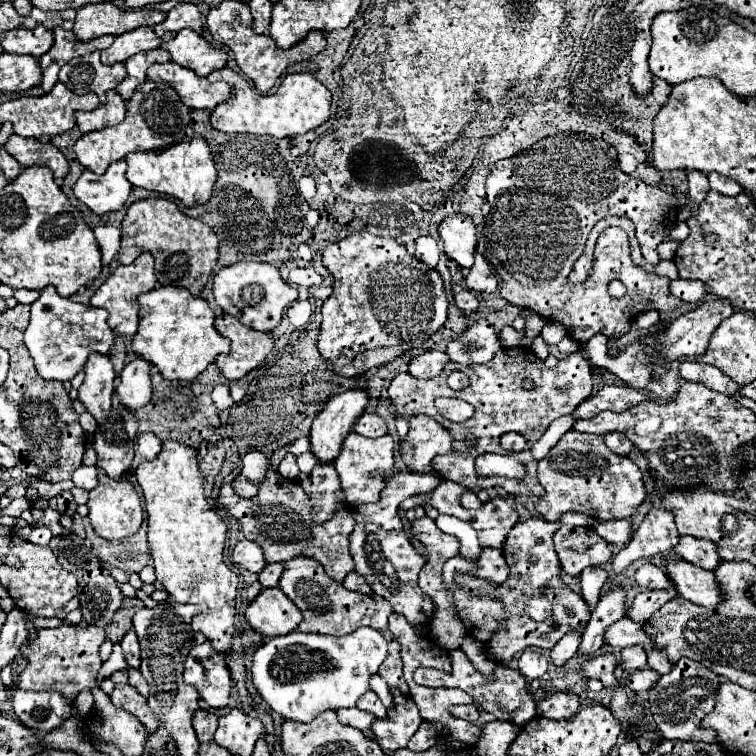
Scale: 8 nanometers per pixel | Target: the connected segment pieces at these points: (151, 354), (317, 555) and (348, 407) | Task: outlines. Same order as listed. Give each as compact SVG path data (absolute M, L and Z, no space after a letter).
M161 286L145 292L139 302L139 330L133 336L133 352L159 366L159 372L167 380L195 380L207 364L215 362L217 354L225 354L231 342L215 330L215 314L207 300L193 296L185 288Z
M251 450L241 458L241 470L251 484L257 486L253 498L243 498L233 490L233 482L219 488L219 504L241 524L247 540L257 542L267 562L287 562L291 558L307 556L323 564L325 572L343 582L343 578L353 570L353 558L349 554L349 536L355 528L351 508L339 508L331 520L317 524L311 520L311 498L305 494L303 486L293 480L285 480L273 466L271 458L259 450Z
M347 390L341 394L335 394L323 410L315 416L311 424L311 452L321 462L331 462L341 450L341 442L351 432L355 420L363 414L365 406L369 402L367 390Z

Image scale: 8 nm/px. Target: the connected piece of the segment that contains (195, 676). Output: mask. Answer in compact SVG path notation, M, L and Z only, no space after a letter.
M209 640L189 650L183 680L187 684L193 684L199 696L211 708L221 708L229 704L231 674L227 670L225 658L213 650Z

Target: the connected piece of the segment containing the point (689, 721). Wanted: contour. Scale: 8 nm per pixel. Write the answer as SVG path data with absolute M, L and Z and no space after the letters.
M681 658L667 676L661 676L657 684L649 690L649 712L663 738L717 742L717 734L713 734L713 730L699 728L699 722L705 714L713 710L719 684L721 678L717 674L691 658Z

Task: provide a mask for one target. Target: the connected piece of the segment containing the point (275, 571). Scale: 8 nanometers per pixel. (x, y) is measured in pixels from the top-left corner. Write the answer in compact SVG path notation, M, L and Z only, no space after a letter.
M267 564L265 570L259 574L261 586L263 586L263 588L273 588L273 586L277 586L283 570L285 570L283 564Z

